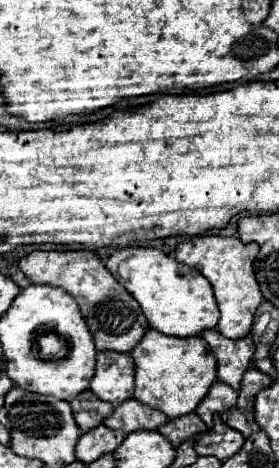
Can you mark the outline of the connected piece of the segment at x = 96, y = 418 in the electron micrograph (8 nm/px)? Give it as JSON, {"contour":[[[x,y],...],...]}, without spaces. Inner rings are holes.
{"contour":[[[85,390],[83,394],[79,394],[79,398],[75,398],[71,402],[71,408],[73,408],[73,416],[83,432],[89,432],[89,430],[101,426],[103,420],[113,414],[113,404],[95,398],[95,394],[91,394],[91,390]]]}

